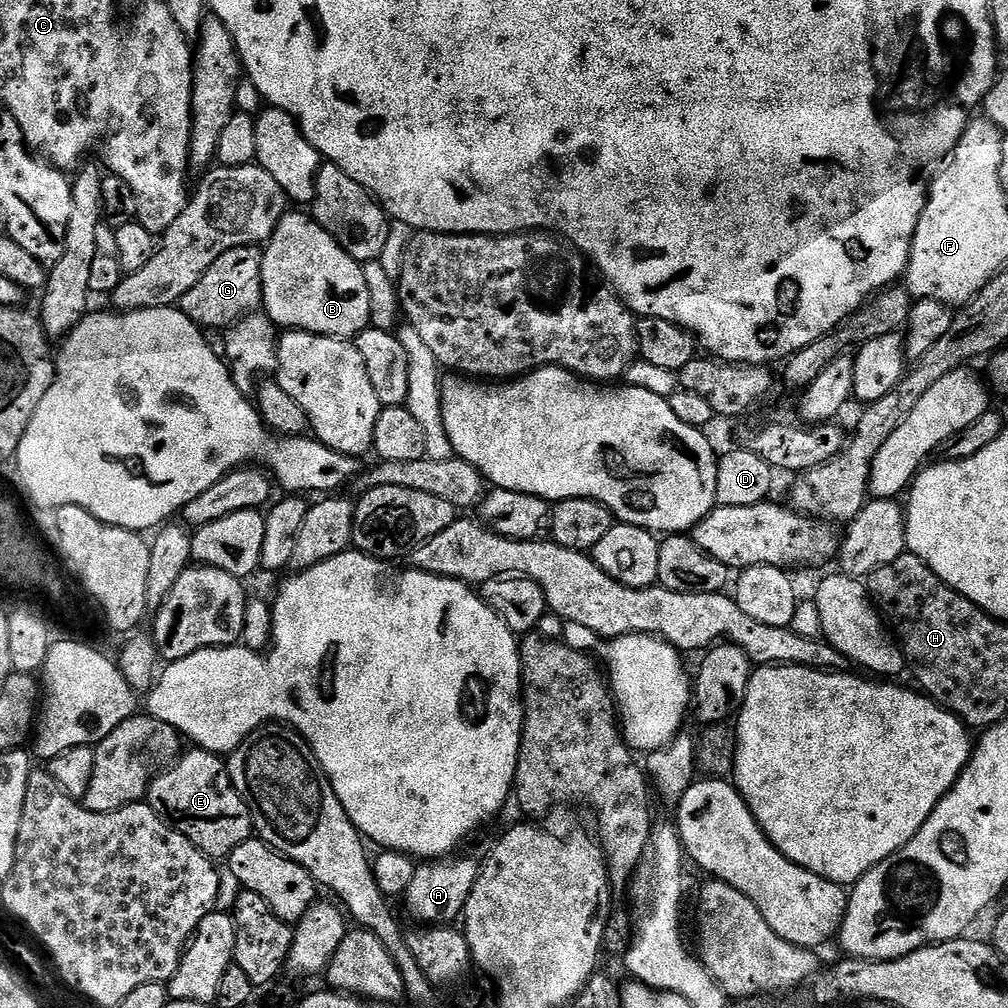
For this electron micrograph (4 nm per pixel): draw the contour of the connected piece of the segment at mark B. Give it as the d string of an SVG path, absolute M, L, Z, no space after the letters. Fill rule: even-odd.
M294 210L283 217L266 248L263 299L266 315L284 330L355 338L372 323L372 291L368 285L368 272L360 269L363 268L361 261L353 258L316 219L300 212L303 211Z

